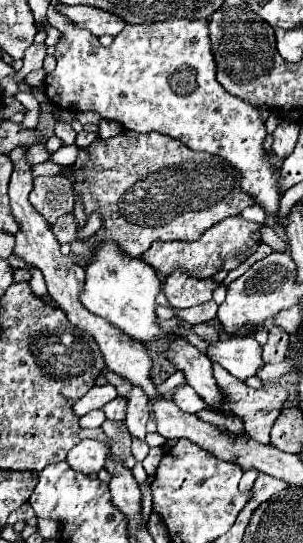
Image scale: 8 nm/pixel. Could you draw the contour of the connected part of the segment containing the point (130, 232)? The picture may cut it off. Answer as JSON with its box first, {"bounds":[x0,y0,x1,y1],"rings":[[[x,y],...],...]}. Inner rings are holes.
{"bounds":[53,130,255,266],"rings":[[[123,130],[121,134],[109,138],[109,140],[99,140],[89,148],[79,150],[79,158],[73,166],[65,168],[63,172],[71,182],[75,196],[83,196],[83,206],[85,212],[99,210],[103,214],[103,226],[97,234],[93,234],[87,242],[77,240],[77,220],[69,212],[57,220],[53,226],[55,238],[63,244],[71,244],[71,252],[77,260],[77,264],[85,266],[89,260],[89,252],[93,246],[101,240],[113,240],[121,246],[121,250],[129,256],[141,256],[149,246],[157,240],[197,240],[207,228],[213,224],[221,222],[223,218],[229,216],[239,216],[243,208],[251,206],[255,200],[251,194],[245,194],[239,186],[241,174],[235,170],[227,160],[207,154],[207,152],[195,152],[187,148],[181,140],[169,138],[159,132],[149,132],[149,134],[133,134],[129,130]]]}

